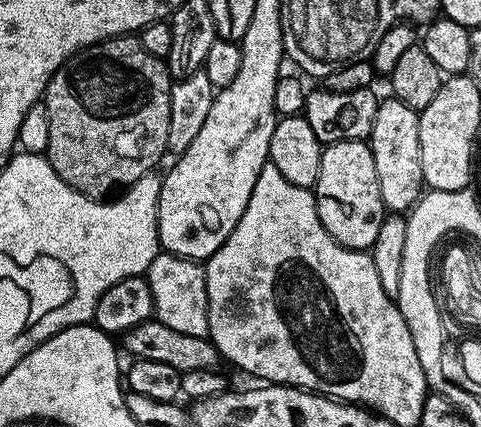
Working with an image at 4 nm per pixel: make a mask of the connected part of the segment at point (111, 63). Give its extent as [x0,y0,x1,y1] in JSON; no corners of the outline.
[44,34,172,200]

